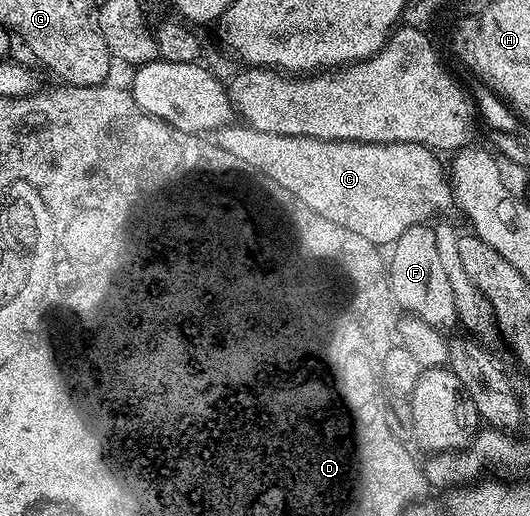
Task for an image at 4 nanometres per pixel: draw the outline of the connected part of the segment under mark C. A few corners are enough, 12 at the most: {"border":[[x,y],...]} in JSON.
{"border":[[220,127],[307,209],[393,245],[454,206],[418,143]]}

